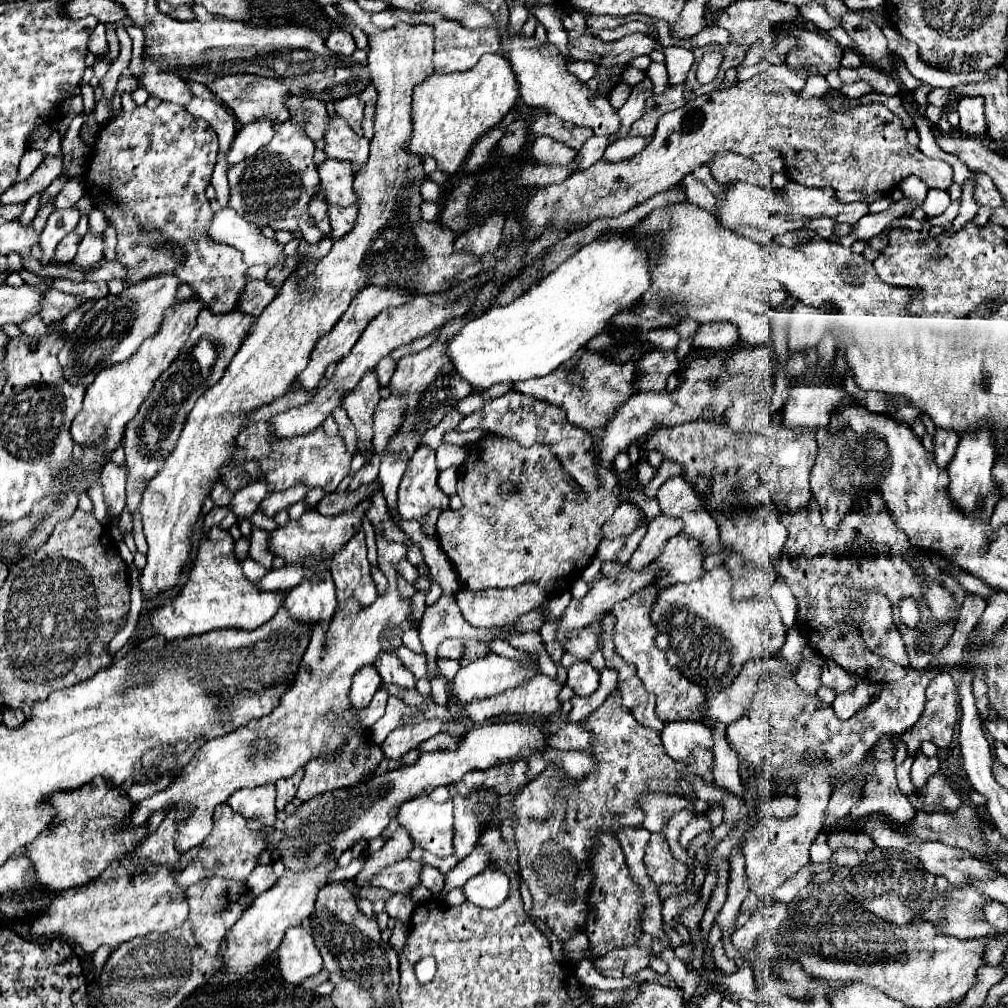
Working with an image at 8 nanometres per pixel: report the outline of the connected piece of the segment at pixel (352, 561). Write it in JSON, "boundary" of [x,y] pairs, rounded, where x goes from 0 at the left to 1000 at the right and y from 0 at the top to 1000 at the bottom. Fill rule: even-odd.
{"boundary":[[[360,525],[338,547],[334,547],[334,551],[330,551],[326,564],[332,576],[336,602],[340,602],[344,594],[356,596],[358,602],[366,602],[374,594]]]}

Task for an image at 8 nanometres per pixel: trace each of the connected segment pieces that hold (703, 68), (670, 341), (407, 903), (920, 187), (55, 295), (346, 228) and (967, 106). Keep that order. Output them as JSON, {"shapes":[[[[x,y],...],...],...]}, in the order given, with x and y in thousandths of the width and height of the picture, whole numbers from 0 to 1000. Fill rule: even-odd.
{"shapes":[[[[707,51],[707,53],[699,53],[693,61],[693,68],[691,68],[691,80],[693,82],[705,82],[715,66],[717,61],[717,53],[715,51]]],[[[664,324],[664,326],[658,326],[658,328],[656,328],[656,342],[652,342],[652,344],[672,346],[672,338],[674,338],[672,326],[670,326],[670,324]]],[[[390,886],[384,894],[382,894],[382,904],[392,910],[394,914],[406,914],[408,906],[412,902],[412,896],[408,894],[406,888],[394,888]]],[[[902,176],[902,178],[896,178],[894,182],[892,182],[892,186],[896,188],[896,191],[898,191],[898,195],[902,195],[902,197],[908,197],[908,199],[918,199],[918,195],[920,195],[920,184],[912,178],[912,176]]],[[[49,287],[45,291],[41,314],[45,320],[57,320],[57,318],[63,318],[70,309],[78,307],[80,303],[82,303],[82,299],[76,299],[74,293],[66,293],[57,287]]],[[[328,203],[326,205],[326,219],[328,219],[328,233],[330,237],[340,237],[352,223],[352,217],[354,217],[354,205],[334,205],[334,203]]],[[[955,96],[949,102],[949,110],[953,116],[953,132],[961,134],[961,136],[971,136],[979,132],[979,122],[977,122],[977,114],[975,114],[975,102],[977,98],[973,96]]]]}

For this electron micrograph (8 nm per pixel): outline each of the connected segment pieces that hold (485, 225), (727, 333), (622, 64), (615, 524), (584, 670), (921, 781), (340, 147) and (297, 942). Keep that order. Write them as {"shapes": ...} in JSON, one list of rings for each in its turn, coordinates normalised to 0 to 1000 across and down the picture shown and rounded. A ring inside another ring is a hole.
{"shapes":[[[[489,211],[479,221],[467,225],[463,231],[453,235],[453,247],[461,247],[467,253],[481,253],[495,243],[497,229],[501,223],[501,211]]],[[[699,320],[693,324],[688,342],[703,348],[721,348],[733,340],[731,324],[723,320]]],[[[564,31],[564,51],[566,51],[566,59],[576,59],[576,61],[584,61],[592,64],[592,78],[594,78],[594,88],[598,92],[604,92],[610,84],[616,82],[616,74],[618,70],[624,66],[624,63],[630,57],[636,55],[644,55],[648,49],[652,49],[652,41],[638,35],[638,33],[628,33],[628,35],[620,35],[614,41],[608,43],[600,43],[594,37],[584,37],[584,35],[572,35],[572,31]],[[606,76],[612,76],[610,80]]],[[[616,499],[608,513],[598,521],[598,533],[600,535],[610,535],[610,533],[624,533],[630,529],[636,521],[638,507],[628,501],[628,499]]],[[[574,656],[564,664],[563,680],[570,686],[570,689],[584,691],[594,682],[594,668],[582,656]]],[[[914,745],[908,749],[908,757],[904,761],[904,775],[914,785],[920,777],[920,773],[932,765],[932,753],[930,751],[918,751]]],[[[328,118],[322,132],[322,152],[332,158],[346,158],[350,160],[350,168],[356,170],[366,154],[366,140],[362,136],[352,134],[342,118]]],[[[289,920],[275,943],[279,967],[285,975],[297,977],[301,971],[320,961],[320,951],[313,939],[311,928],[301,920]]]]}

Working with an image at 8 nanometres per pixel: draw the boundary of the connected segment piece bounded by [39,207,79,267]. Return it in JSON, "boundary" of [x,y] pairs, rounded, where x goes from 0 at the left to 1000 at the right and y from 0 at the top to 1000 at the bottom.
{"boundary":[[[68,205],[68,207],[55,207],[49,217],[47,217],[47,223],[39,235],[39,245],[43,249],[39,261],[43,265],[47,265],[51,259],[53,259],[53,251],[55,251],[55,245],[59,243],[59,239],[70,231],[78,221],[78,209],[74,205]]]}

